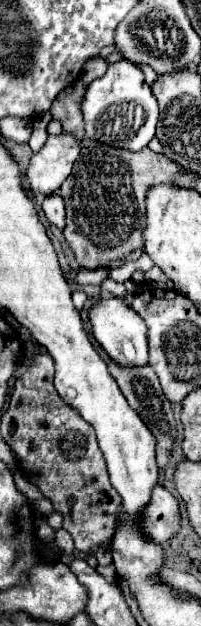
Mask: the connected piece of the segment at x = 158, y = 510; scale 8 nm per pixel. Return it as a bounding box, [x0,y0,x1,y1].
[141,486,179,542]

